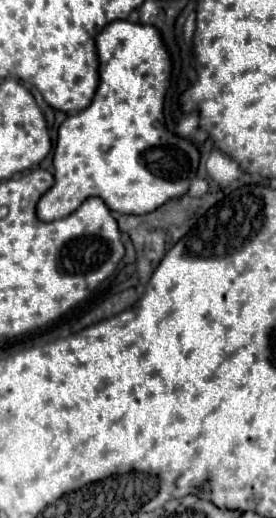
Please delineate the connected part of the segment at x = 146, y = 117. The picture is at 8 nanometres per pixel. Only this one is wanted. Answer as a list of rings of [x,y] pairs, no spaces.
[[[113,21],[97,35],[95,43],[99,53],[99,87],[91,105],[73,117],[69,115],[59,127],[53,155],[55,185],[37,203],[41,221],[67,217],[89,197],[101,197],[117,213],[147,215],[167,201],[183,197],[199,169],[201,153],[197,145],[165,129],[163,103],[171,83],[171,55],[161,41],[159,29],[143,23]]]

